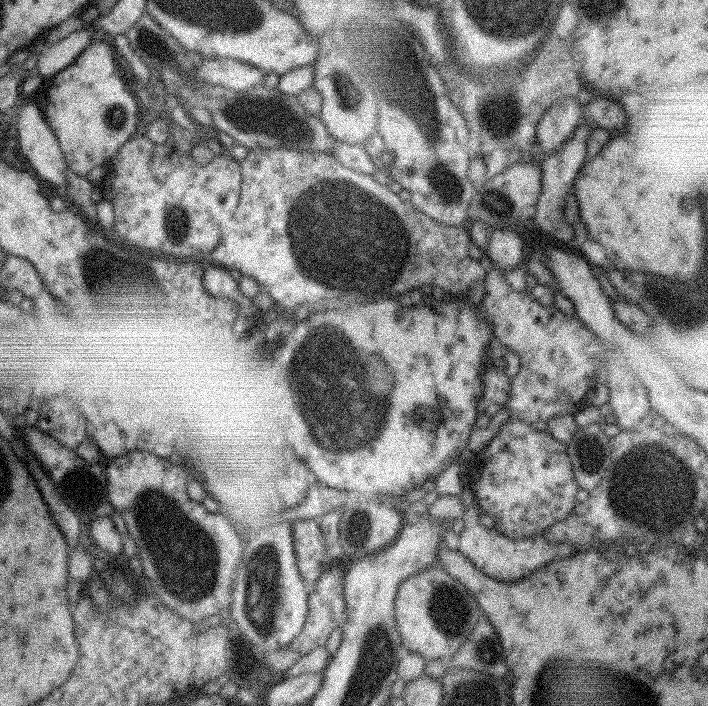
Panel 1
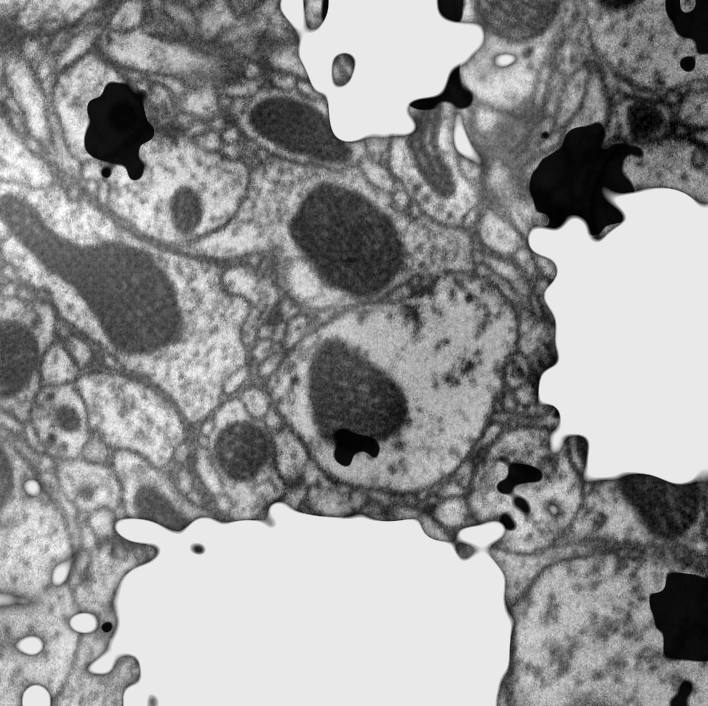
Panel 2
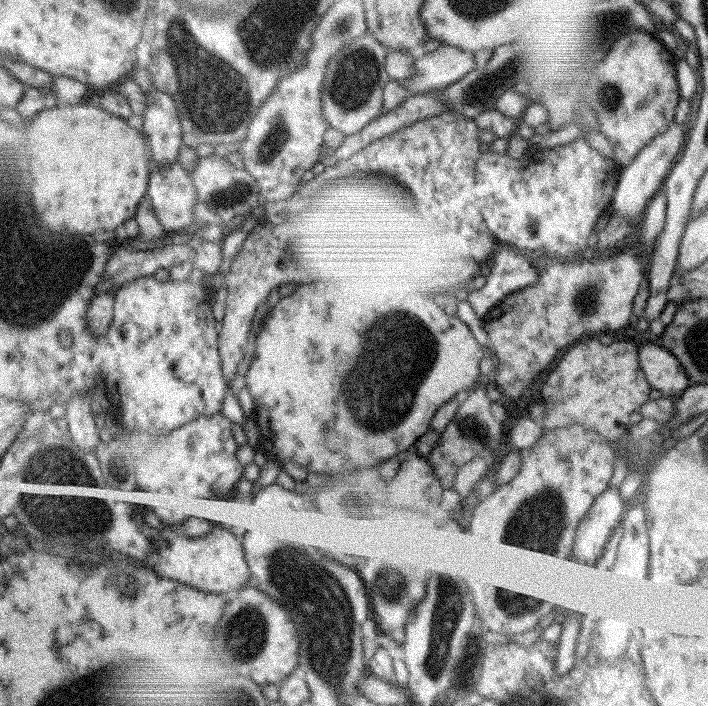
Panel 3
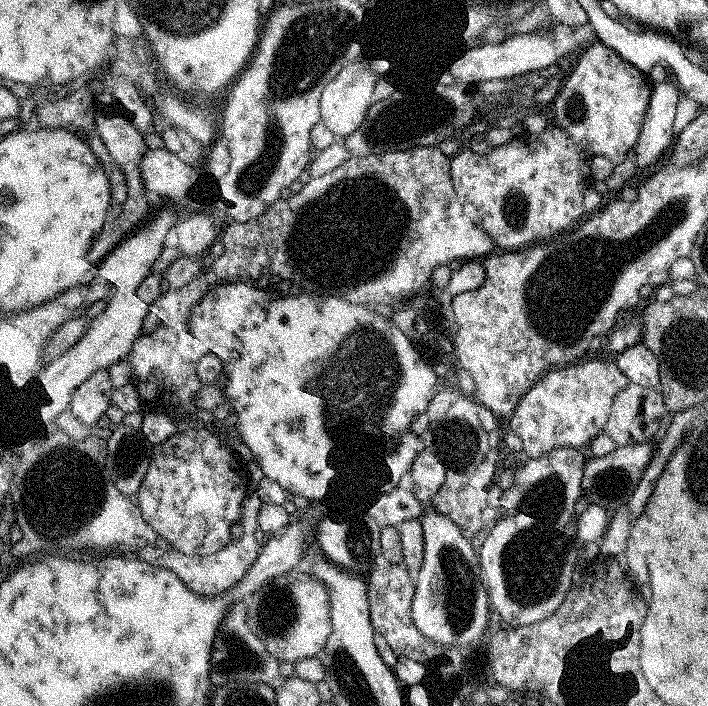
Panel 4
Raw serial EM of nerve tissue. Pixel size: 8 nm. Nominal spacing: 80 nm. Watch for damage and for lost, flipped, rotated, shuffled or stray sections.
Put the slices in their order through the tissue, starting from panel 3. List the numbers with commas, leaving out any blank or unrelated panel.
3, 1, 4, 2

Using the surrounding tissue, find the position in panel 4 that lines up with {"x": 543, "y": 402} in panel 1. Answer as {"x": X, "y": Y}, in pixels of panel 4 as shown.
{"x": 175, "y": 408}

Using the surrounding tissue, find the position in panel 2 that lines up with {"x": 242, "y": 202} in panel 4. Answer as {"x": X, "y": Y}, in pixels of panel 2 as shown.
{"x": 454, "y": 208}

